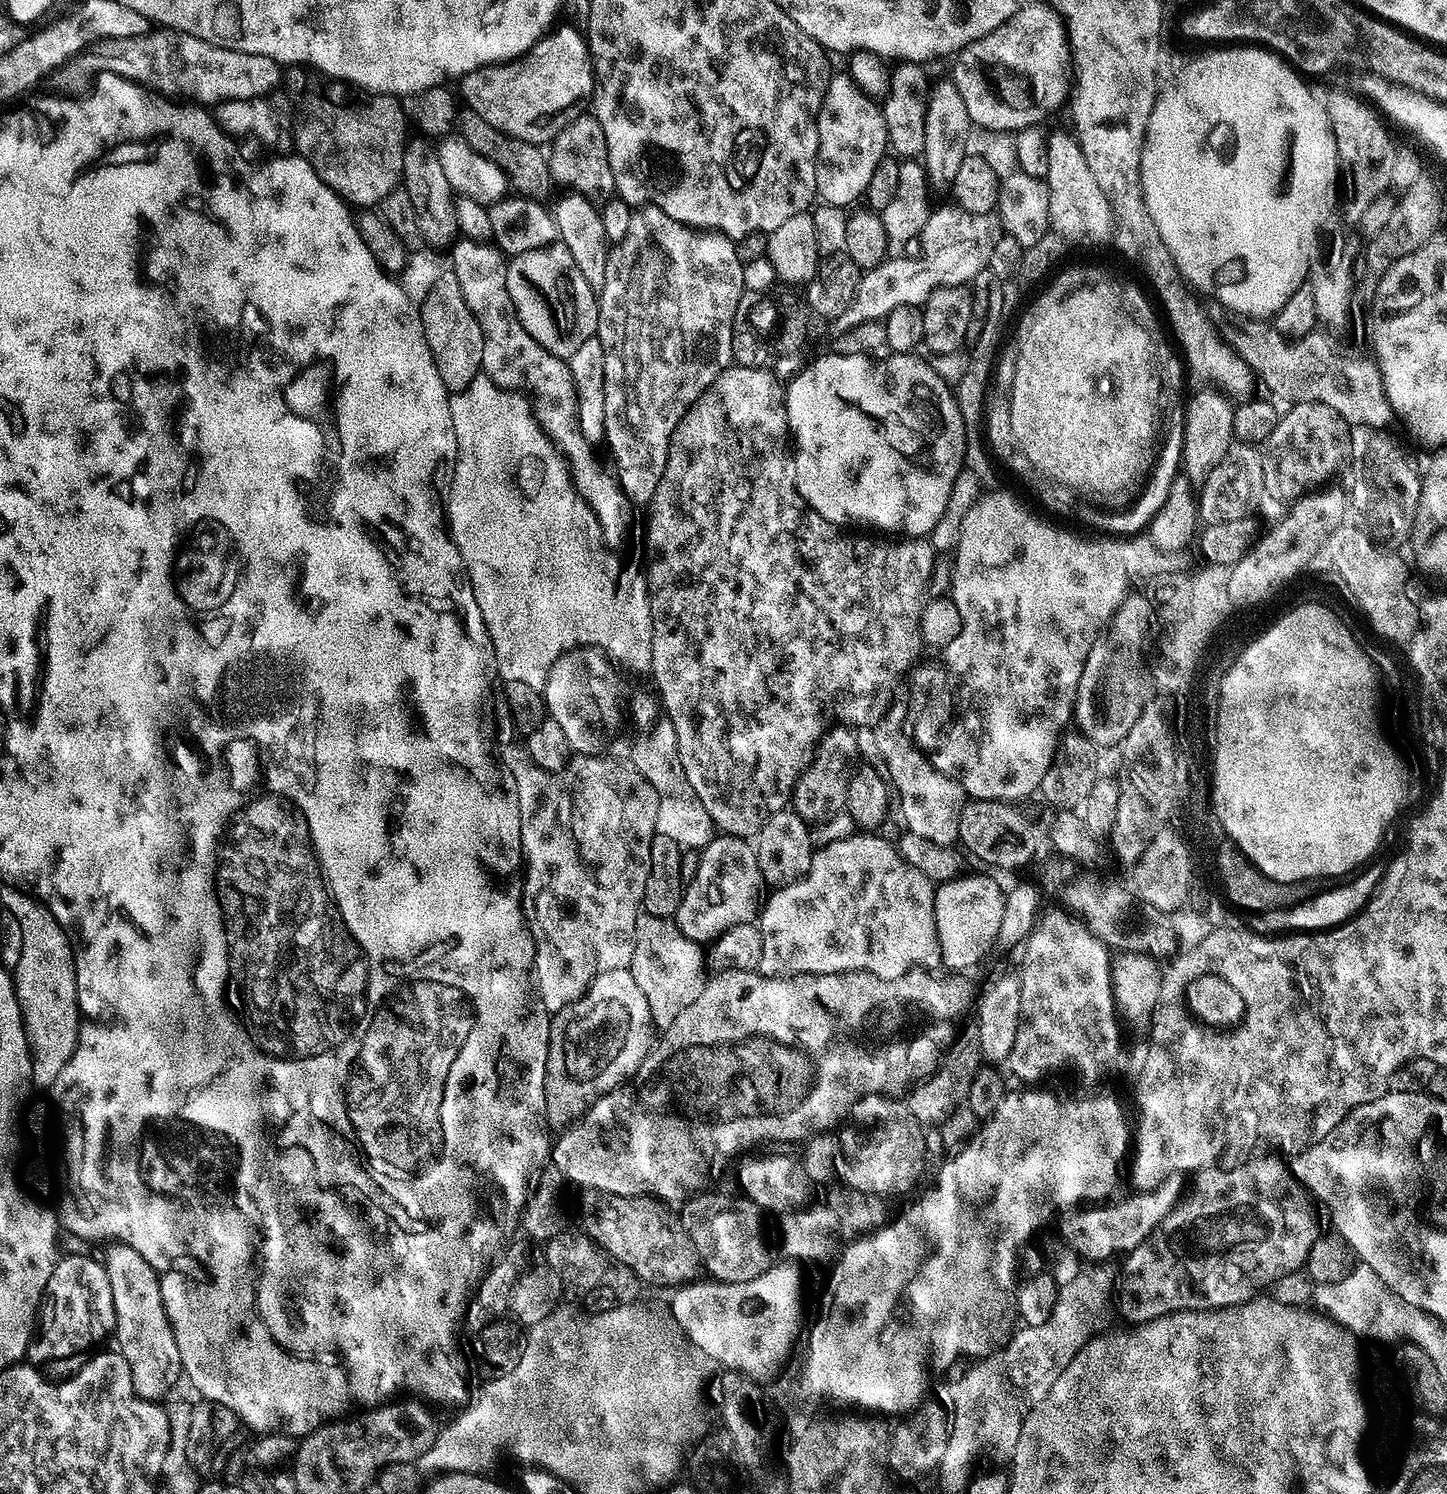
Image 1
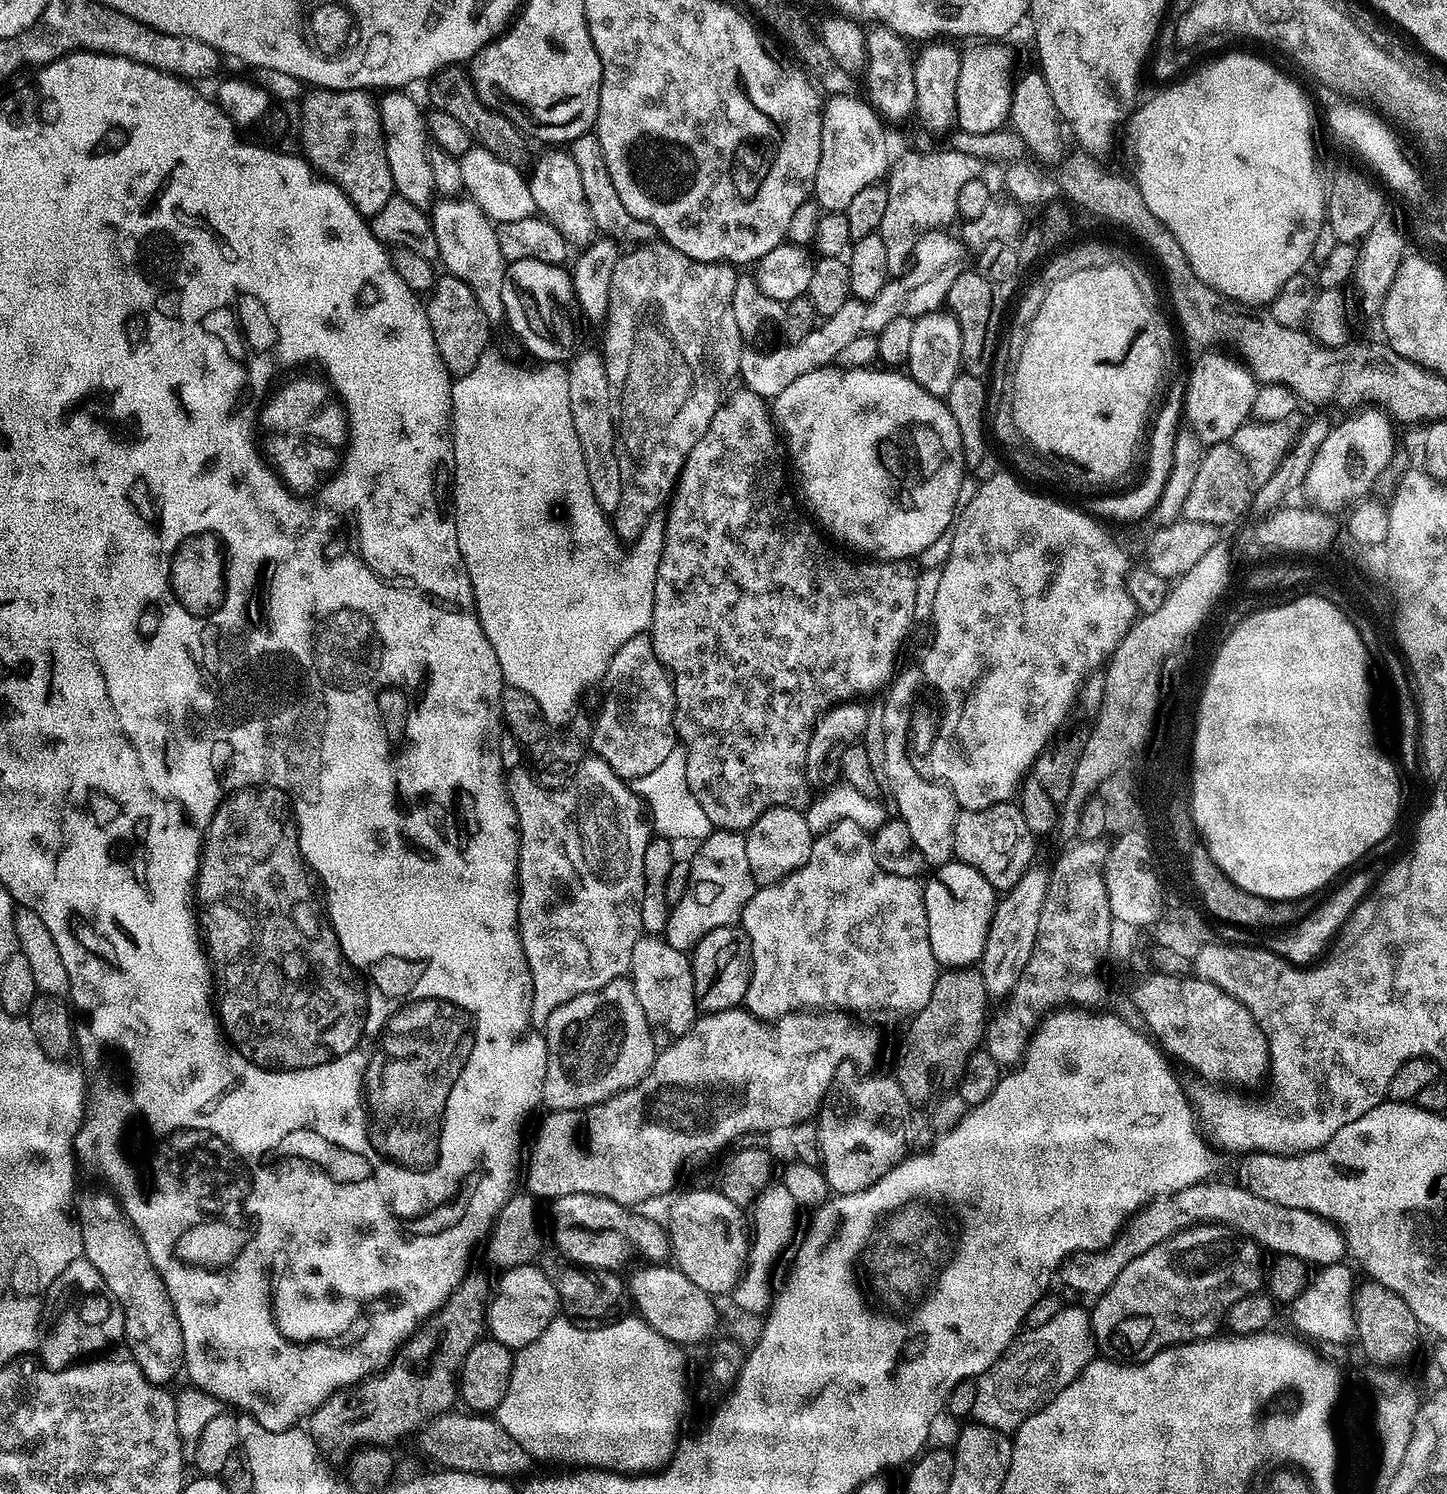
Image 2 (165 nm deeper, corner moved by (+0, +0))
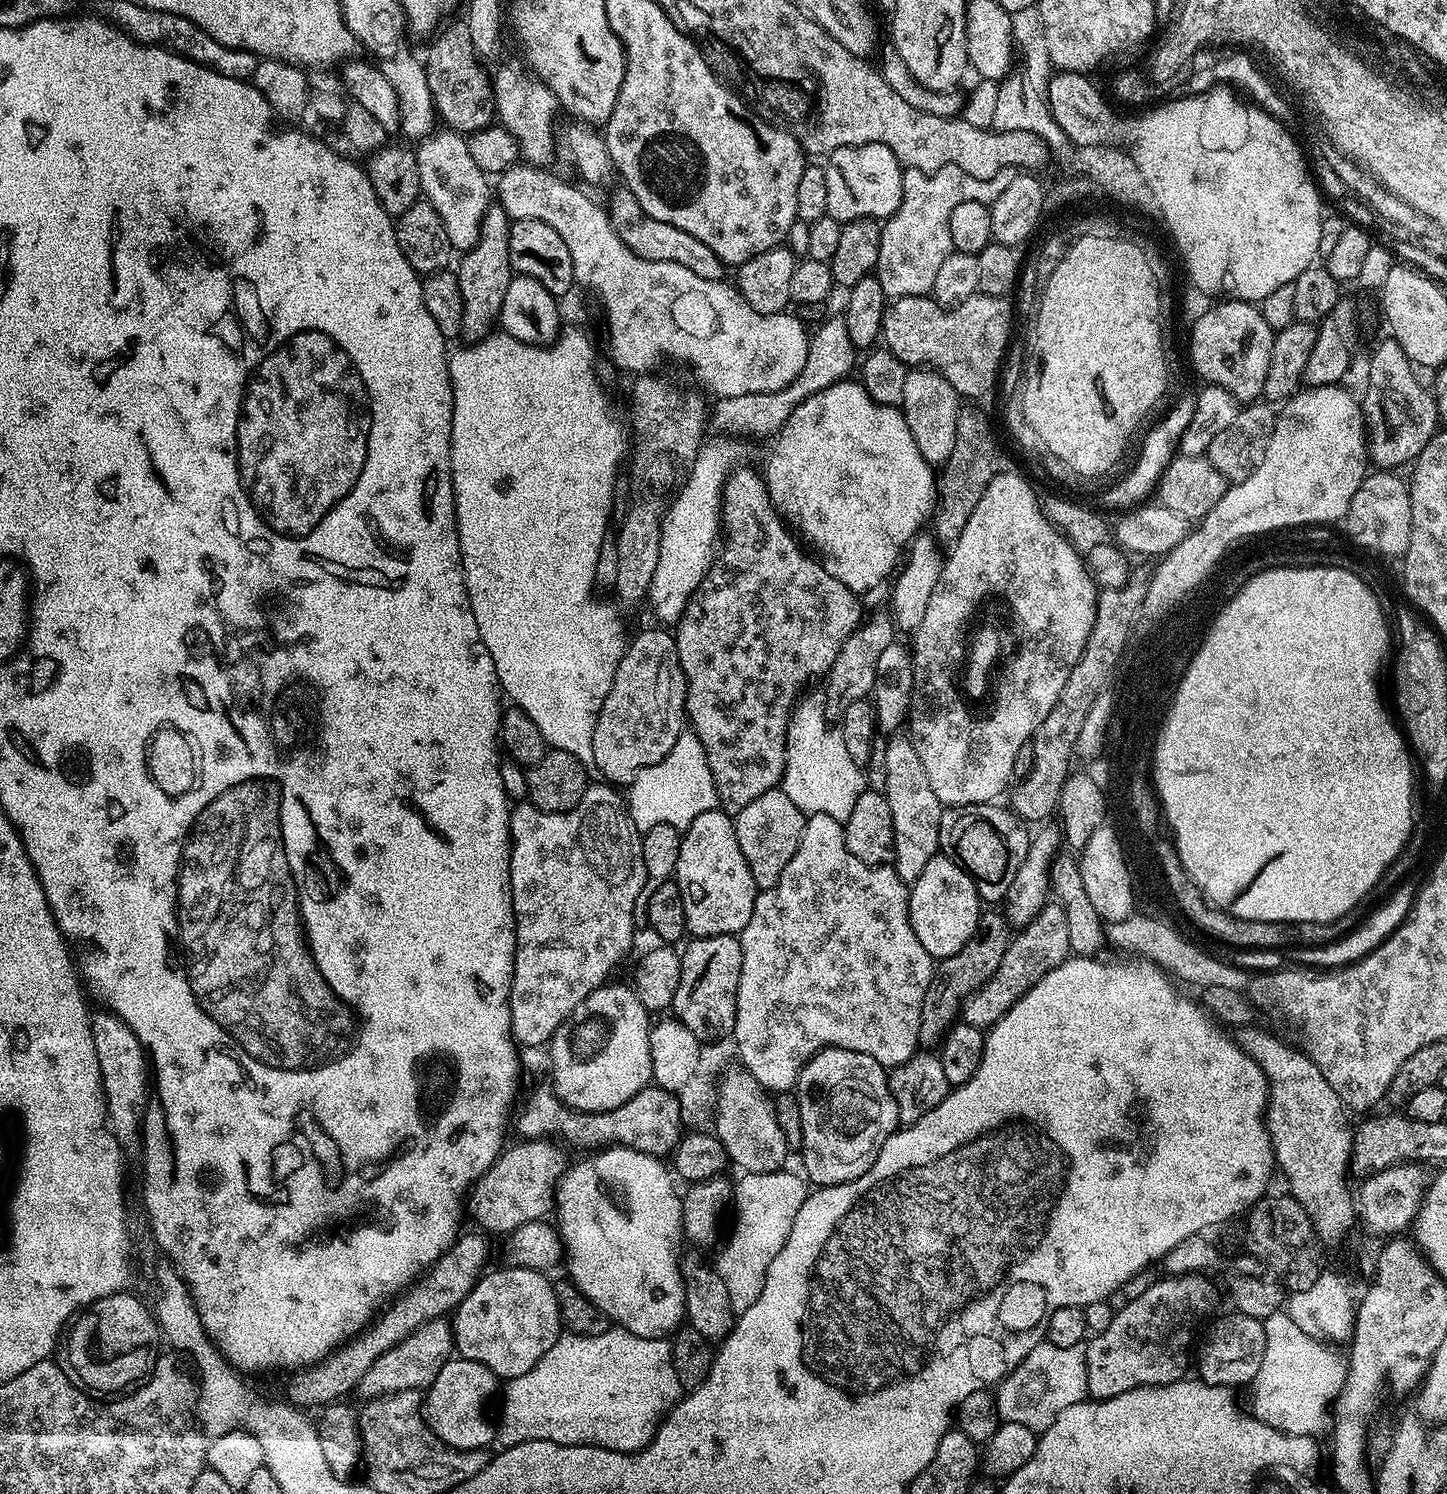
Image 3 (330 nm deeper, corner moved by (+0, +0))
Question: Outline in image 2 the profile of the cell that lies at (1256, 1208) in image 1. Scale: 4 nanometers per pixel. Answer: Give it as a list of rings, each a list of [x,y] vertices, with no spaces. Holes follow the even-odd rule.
[[[1196,1226],[1193,1228],[1196,1228],[1193,1232],[1180,1230],[1163,1243],[1155,1244],[1148,1252],[1131,1257],[1129,1264],[1121,1268],[1117,1273],[1117,1280],[1093,1303],[1096,1305],[1090,1308],[1092,1338],[1101,1357],[1119,1362],[1125,1366],[1130,1364],[1144,1364],[1148,1360],[1153,1360],[1157,1352],[1162,1352],[1166,1348],[1171,1348],[1177,1344],[1191,1344],[1197,1340],[1207,1340],[1215,1337],[1217,1335],[1216,1327],[1218,1327],[1219,1324],[1221,1327],[1222,1321],[1228,1315],[1230,1306],[1234,1306],[1234,1302],[1238,1302],[1242,1298],[1261,1291],[1262,1285],[1266,1280],[1266,1268],[1265,1265],[1260,1265],[1260,1255],[1262,1255],[1262,1252],[1255,1243],[1249,1242],[1239,1235],[1229,1234],[1220,1226]]]

